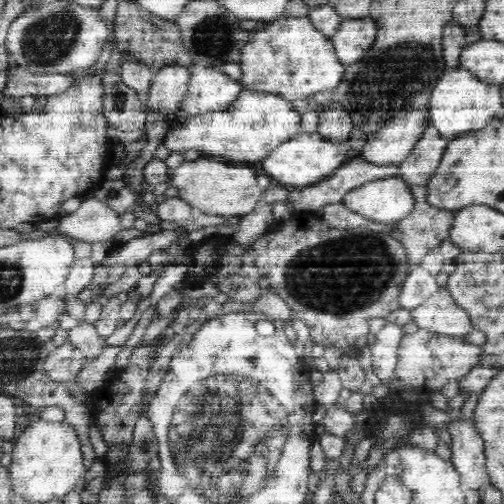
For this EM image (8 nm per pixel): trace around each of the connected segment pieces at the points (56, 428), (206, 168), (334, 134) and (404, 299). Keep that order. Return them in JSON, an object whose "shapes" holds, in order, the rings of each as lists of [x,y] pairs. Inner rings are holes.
{"shapes":[[[[34,418],[29,425],[20,428],[14,439],[12,461],[9,467],[13,478],[13,492],[29,502],[47,502],[52,498],[62,499],[68,492],[81,488],[81,483],[87,472],[82,464],[82,451],[77,431],[67,422],[49,422]]],[[[202,154],[202,158],[184,161],[175,168],[170,184],[178,188],[178,196],[182,200],[204,214],[238,217],[250,214],[262,198],[256,177],[254,170],[246,164],[222,161],[220,158],[206,157]]],[[[337,105],[324,108],[318,114],[317,132],[330,142],[347,143],[352,132],[352,119],[346,109]]],[[[420,266],[412,267],[399,296],[401,308],[408,310],[416,308],[422,302],[426,302],[438,289],[437,280],[429,270],[424,270]]]]}

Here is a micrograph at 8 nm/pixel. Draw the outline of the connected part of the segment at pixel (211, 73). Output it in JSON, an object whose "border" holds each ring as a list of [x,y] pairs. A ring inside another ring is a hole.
{"border":[[[194,65],[191,68],[191,73],[192,76],[190,76],[189,89],[185,94],[185,99],[182,100],[178,112],[169,115],[169,120],[172,118],[181,119],[182,115],[198,116],[199,113],[229,109],[240,91],[243,90],[239,83],[226,75],[221,68],[202,68],[200,65]]]}

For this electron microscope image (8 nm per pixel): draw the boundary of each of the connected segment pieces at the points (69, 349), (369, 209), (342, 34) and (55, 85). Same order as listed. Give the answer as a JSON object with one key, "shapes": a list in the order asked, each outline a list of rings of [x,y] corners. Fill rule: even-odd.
{"shapes":[[[[69,343],[54,348],[44,362],[46,373],[52,381],[66,384],[79,376],[82,366],[87,361],[80,350]]],[[[394,175],[367,182],[349,190],[343,203],[352,211],[370,221],[380,222],[390,228],[413,211],[415,198],[409,184]]],[[[368,16],[344,19],[330,39],[339,60],[349,67],[373,46],[376,35],[377,23]]],[[[21,66],[9,67],[8,84],[5,85],[2,94],[15,99],[22,96],[52,96],[60,92],[66,92],[72,84],[78,82],[78,78],[69,74],[60,73],[32,73]]]]}

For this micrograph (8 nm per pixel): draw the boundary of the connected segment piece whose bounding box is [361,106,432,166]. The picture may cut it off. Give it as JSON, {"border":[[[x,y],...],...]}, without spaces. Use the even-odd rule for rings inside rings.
{"border":[[[428,106],[398,113],[388,118],[379,132],[368,135],[366,145],[361,150],[361,158],[364,162],[378,166],[400,164],[406,160],[430,125],[432,120]]]}

